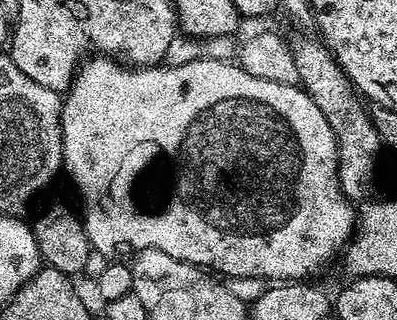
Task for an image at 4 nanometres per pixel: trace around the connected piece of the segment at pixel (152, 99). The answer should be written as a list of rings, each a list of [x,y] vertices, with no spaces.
[[[103,55],[95,56],[99,57],[93,58],[94,56],[92,56],[80,64],[75,74],[75,80],[72,81],[70,89],[62,98],[63,118],[61,119],[61,127],[63,128],[63,169],[65,173],[71,176],[71,181],[75,184],[76,191],[79,192],[79,201],[83,204],[81,227],[86,231],[87,240],[96,254],[111,253],[114,249],[131,249],[130,251],[156,249],[157,251],[165,251],[165,255],[173,255],[173,259],[187,261],[191,265],[198,265],[204,270],[214,271],[216,274],[223,273],[224,278],[261,277],[271,283],[295,283],[300,279],[310,278],[307,277],[310,273],[317,272],[335,252],[338,254],[351,240],[355,231],[357,213],[352,202],[342,193],[342,187],[339,185],[338,143],[335,140],[334,131],[331,130],[325,119],[325,115],[321,113],[320,108],[317,107],[304,88],[298,84],[286,85],[285,83],[269,83],[269,79],[253,79],[253,75],[249,75],[238,63],[232,63],[231,61],[194,61],[184,65],[167,65],[166,67],[128,67],[118,60],[108,59]]]

